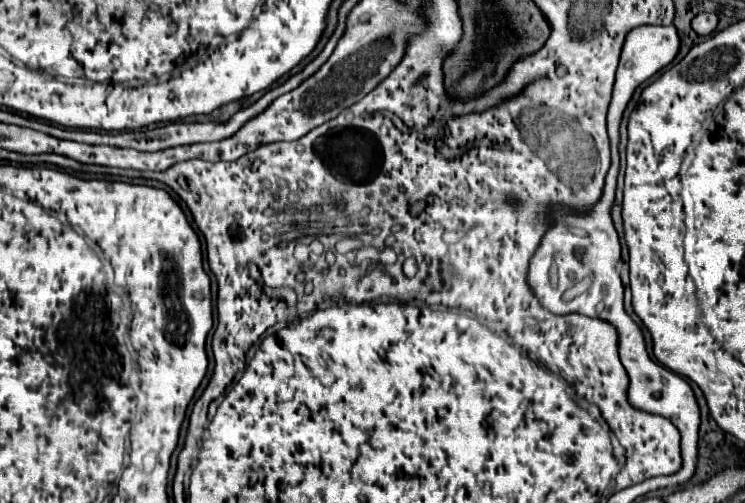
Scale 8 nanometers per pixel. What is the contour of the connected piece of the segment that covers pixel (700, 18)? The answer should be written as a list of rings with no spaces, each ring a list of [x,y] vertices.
[[[702,12],[702,14],[698,14],[696,20],[694,20],[694,30],[696,30],[698,34],[702,34],[702,36],[712,34],[712,32],[716,30],[716,26],[718,26],[718,16],[712,14],[712,12]]]

